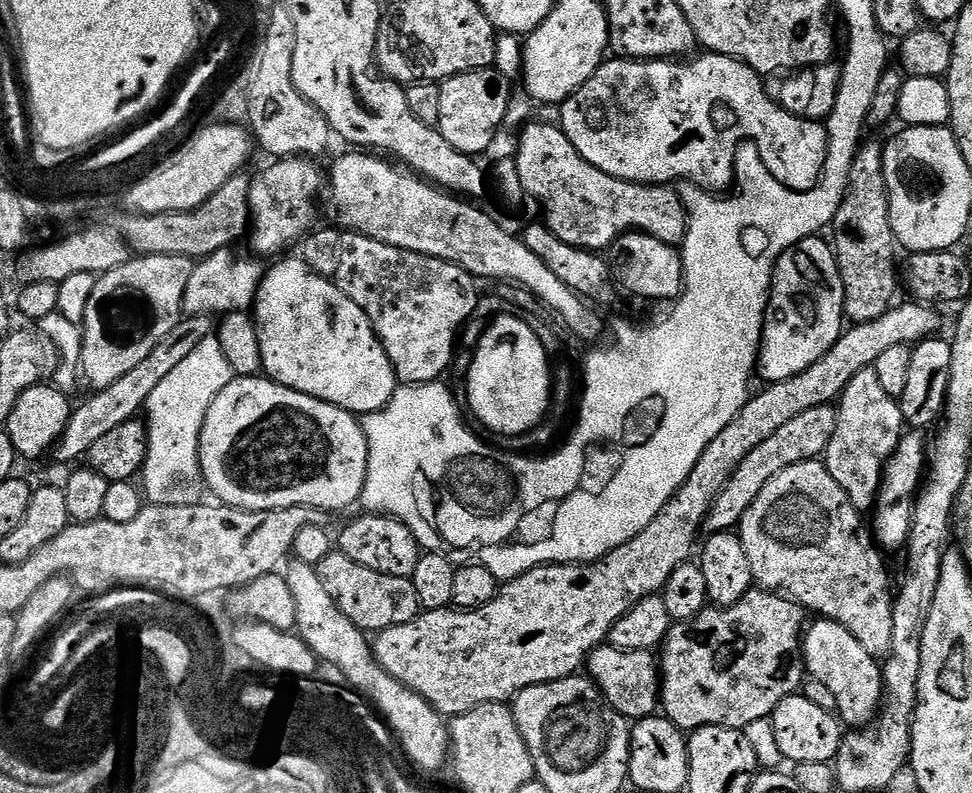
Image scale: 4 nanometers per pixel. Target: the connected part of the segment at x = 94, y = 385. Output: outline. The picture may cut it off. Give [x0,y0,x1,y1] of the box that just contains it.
[80,255,194,390]

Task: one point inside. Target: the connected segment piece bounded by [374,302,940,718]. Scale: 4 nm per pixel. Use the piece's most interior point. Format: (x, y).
(542, 626)

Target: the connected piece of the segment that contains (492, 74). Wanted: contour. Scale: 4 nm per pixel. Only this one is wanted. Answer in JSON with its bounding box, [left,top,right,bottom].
[438,66,514,158]

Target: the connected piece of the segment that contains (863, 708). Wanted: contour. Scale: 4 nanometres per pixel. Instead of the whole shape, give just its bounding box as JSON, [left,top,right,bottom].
[802,618,884,730]

